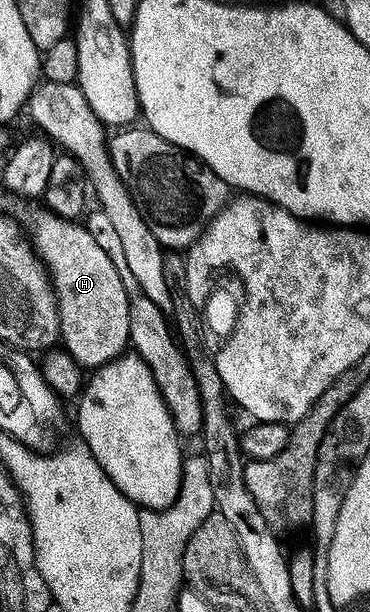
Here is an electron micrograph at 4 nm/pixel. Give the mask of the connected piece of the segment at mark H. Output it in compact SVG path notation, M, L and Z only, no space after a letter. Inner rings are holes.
M43 206L26 209L22 224L36 249L36 255L47 268L48 278L56 291L63 351L70 353L84 370L103 368L105 364L125 355L130 344L130 290L122 278L118 278L118 270L114 270L114 262L110 262L110 254L106 254L106 250L94 242L83 223L62 218Z

